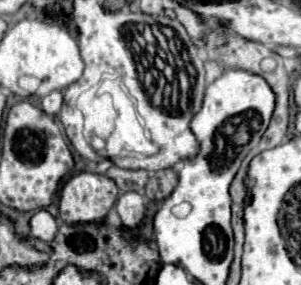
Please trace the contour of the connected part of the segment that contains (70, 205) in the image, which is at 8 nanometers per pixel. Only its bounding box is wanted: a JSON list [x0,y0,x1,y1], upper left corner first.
[58,171,118,223]

